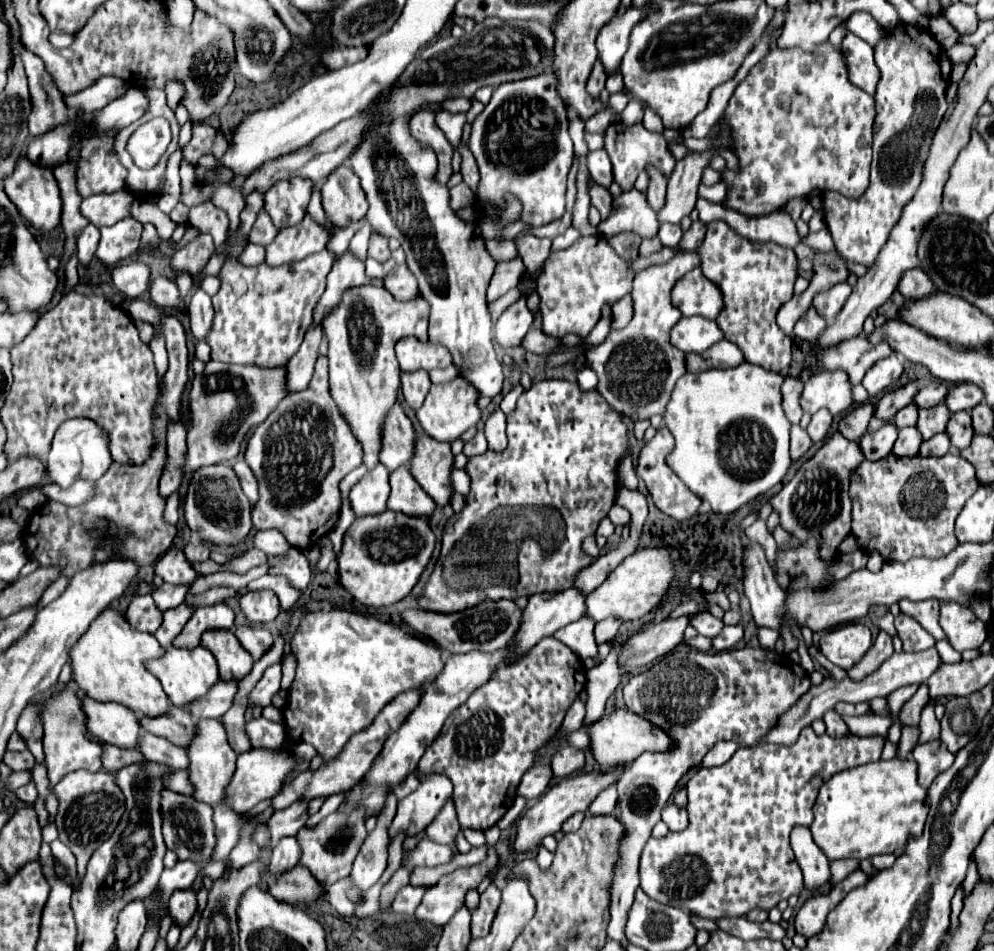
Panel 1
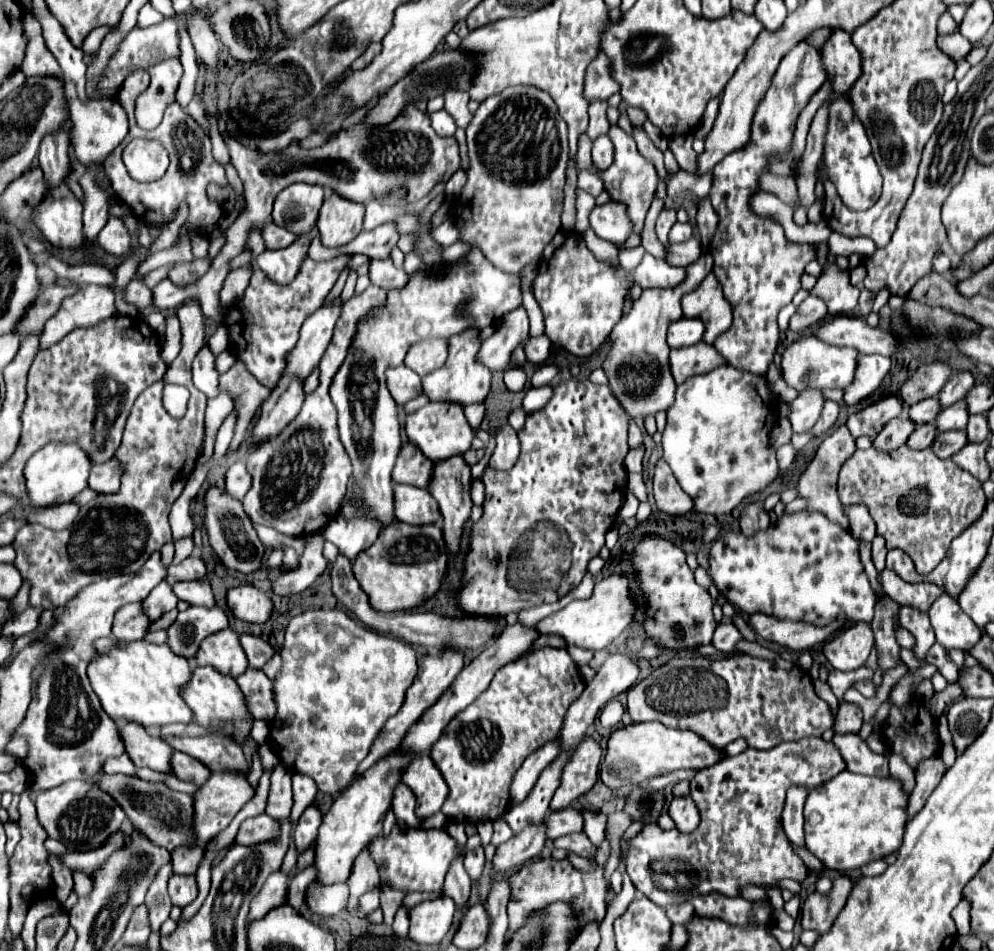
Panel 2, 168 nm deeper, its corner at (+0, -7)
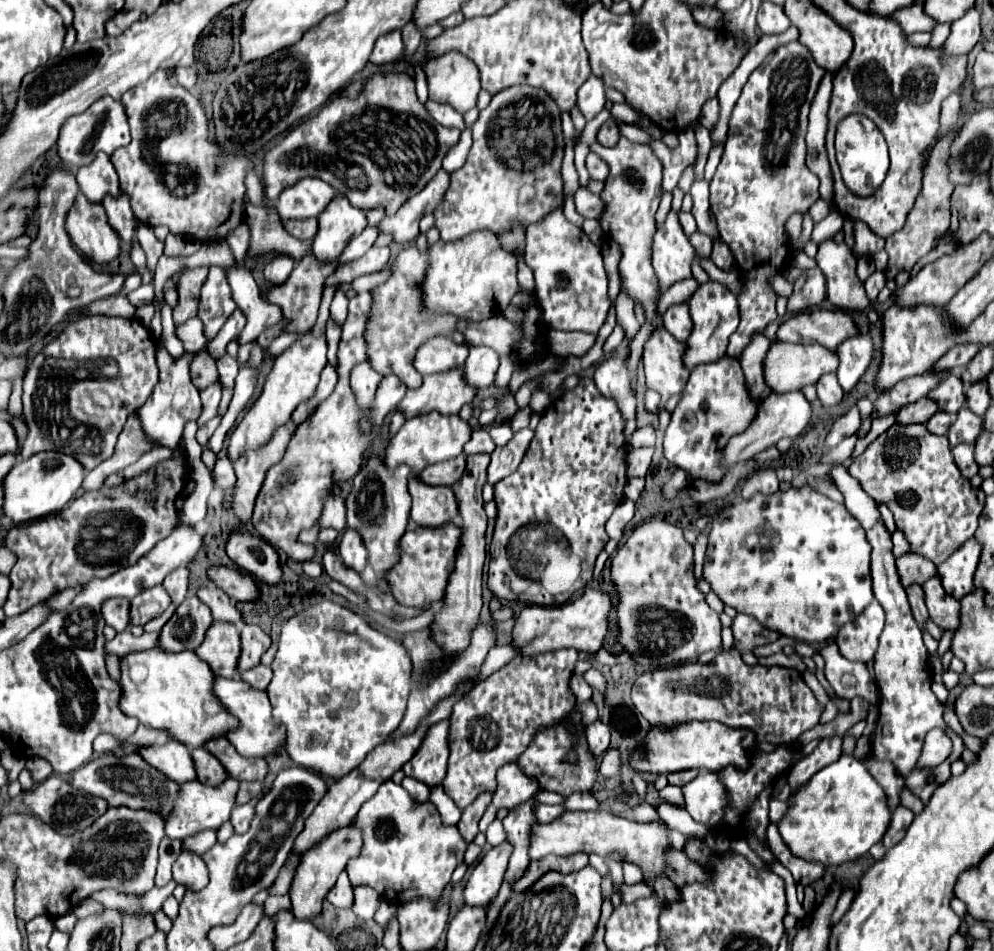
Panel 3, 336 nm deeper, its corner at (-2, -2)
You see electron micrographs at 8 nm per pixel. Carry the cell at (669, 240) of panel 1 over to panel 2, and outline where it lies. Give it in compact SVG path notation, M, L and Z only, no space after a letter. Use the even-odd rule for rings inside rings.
M676 223L670 231L670 243L682 243L692 237L692 227L688 223Z

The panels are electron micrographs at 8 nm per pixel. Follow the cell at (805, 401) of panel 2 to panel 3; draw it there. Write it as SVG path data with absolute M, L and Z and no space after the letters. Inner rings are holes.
M798 390L796 392L786 392L786 394L770 392L768 398L760 402L758 416L752 422L752 426L744 434L730 438L730 442L724 450L722 464L732 468L734 464L738 464L742 460L748 460L750 456L766 450L772 444L776 444L780 438L796 438L808 428L810 420L812 420L812 406L810 406L810 402L806 400L806 396L802 392L798 392Z

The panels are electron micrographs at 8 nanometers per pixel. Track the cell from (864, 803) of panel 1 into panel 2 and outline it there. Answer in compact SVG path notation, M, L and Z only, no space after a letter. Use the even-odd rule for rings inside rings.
M840 771L836 777L824 781L822 785L814 787L804 805L804 841L812 855L816 855L828 869L846 871L846 869L860 869L862 865L882 859L894 851L898 851L906 827L906 805L908 795L902 791L902 783L898 779L880 779L880 777L866 777L856 775L850 771Z

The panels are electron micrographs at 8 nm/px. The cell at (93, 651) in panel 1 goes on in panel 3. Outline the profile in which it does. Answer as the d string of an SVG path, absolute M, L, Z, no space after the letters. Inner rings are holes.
M162 648L126 654L120 658L118 686L122 690L118 708L126 716L136 716L144 726L164 730L170 738L186 744L190 750L202 746L206 740L224 736L224 732L238 724L212 694L214 674L210 666L194 652L168 654Z

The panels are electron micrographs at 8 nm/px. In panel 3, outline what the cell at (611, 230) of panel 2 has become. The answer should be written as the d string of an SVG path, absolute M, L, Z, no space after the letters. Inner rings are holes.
M584 188L576 190L574 200L578 200L578 214L582 214L584 218L600 220L602 214L604 214L604 210L606 210L606 204L602 202L602 198L596 196L596 194L592 194L590 190L584 190Z

